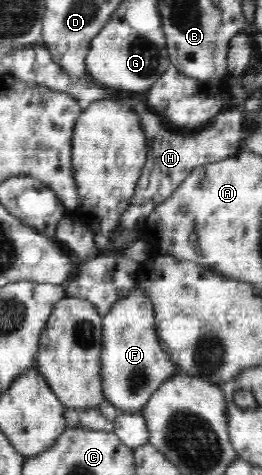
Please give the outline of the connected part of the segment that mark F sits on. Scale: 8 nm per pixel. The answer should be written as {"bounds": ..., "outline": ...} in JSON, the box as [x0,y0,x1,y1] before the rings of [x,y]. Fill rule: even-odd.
{"bounds":[102,288,177,412],"outline":[[[143,288],[129,291],[125,298],[118,299],[109,312],[102,317],[103,398],[119,412],[140,411],[158,387],[173,376],[177,366],[171,355],[164,350],[156,320],[155,304],[152,304]]]}

